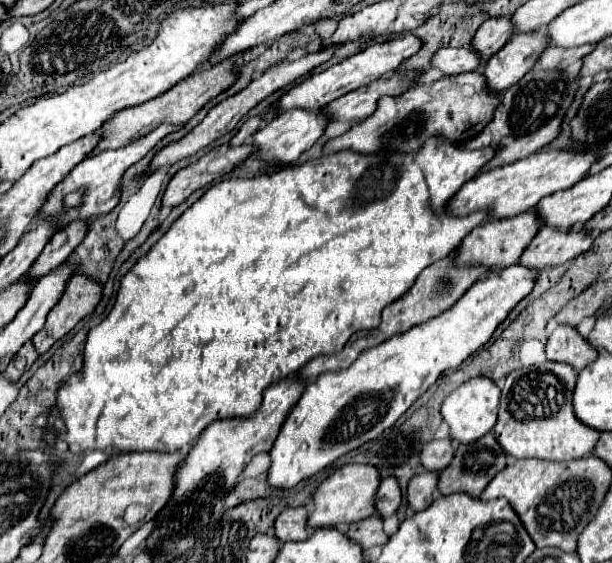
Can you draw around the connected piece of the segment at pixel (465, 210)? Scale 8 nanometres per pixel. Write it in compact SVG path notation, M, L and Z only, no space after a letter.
M540 150L528 158L522 158L514 164L494 168L490 172L482 172L476 178L468 180L446 204L444 212L446 214L456 214L456 216L468 216L476 210L486 210L488 220L504 220L510 216L518 216L526 210L532 210L540 198L550 196L558 190L566 190L574 186L578 180L582 180L588 172L588 168L596 162L594 154L574 154L566 150Z

